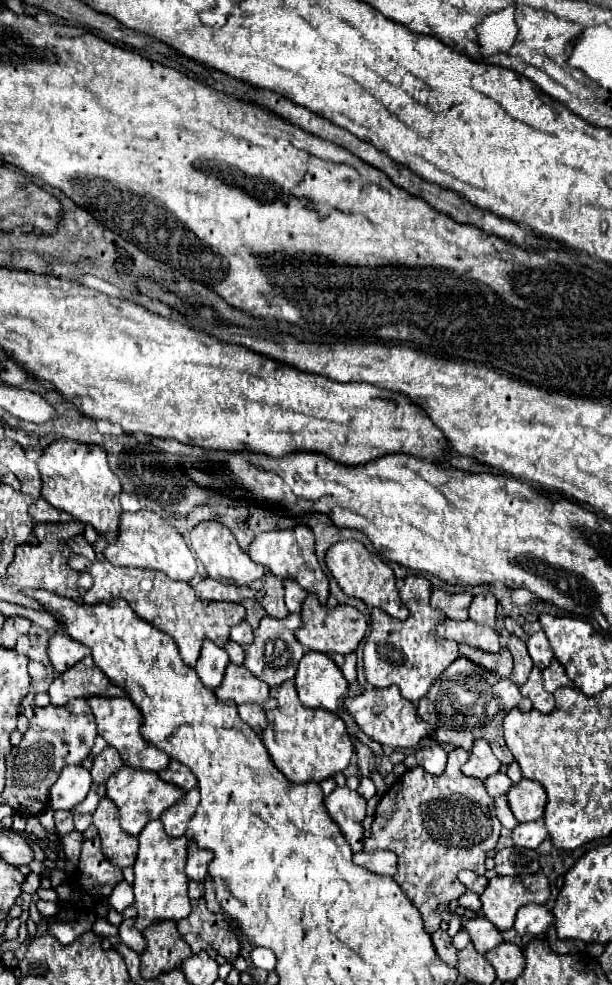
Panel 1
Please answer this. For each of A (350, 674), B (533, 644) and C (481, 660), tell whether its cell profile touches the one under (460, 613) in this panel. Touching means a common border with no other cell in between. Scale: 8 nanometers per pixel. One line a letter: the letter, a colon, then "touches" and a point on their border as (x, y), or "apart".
A: apart
B: apart
C: apart

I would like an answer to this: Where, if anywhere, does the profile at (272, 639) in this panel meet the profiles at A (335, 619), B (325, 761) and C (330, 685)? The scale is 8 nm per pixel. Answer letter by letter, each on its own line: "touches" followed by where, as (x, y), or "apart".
A: touches (296, 636)
B: touches (281, 683)
C: touches (297, 665)

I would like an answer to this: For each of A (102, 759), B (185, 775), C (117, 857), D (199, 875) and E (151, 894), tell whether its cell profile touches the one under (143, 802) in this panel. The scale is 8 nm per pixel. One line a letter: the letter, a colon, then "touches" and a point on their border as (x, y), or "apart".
A: touches (113, 773)
B: touches (170, 783)
C: touches (119, 819)
D: apart
E: touches (146, 824)

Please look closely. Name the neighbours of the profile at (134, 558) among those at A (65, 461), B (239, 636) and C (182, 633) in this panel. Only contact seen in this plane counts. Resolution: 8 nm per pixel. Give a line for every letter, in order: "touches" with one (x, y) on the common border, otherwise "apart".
A: touches (118, 529)
B: apart
C: touches (148, 569)

